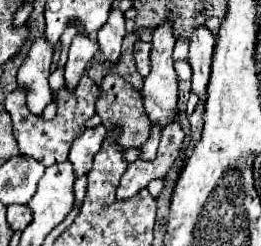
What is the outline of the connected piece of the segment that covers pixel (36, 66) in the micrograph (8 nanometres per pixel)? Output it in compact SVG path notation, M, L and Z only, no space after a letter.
M44 36L36 38L30 46L28 56L24 58L22 66L18 68L18 84L28 88L28 108L30 112L42 112L46 104L52 100L48 76L50 76L50 64L52 64L54 46L48 44Z

